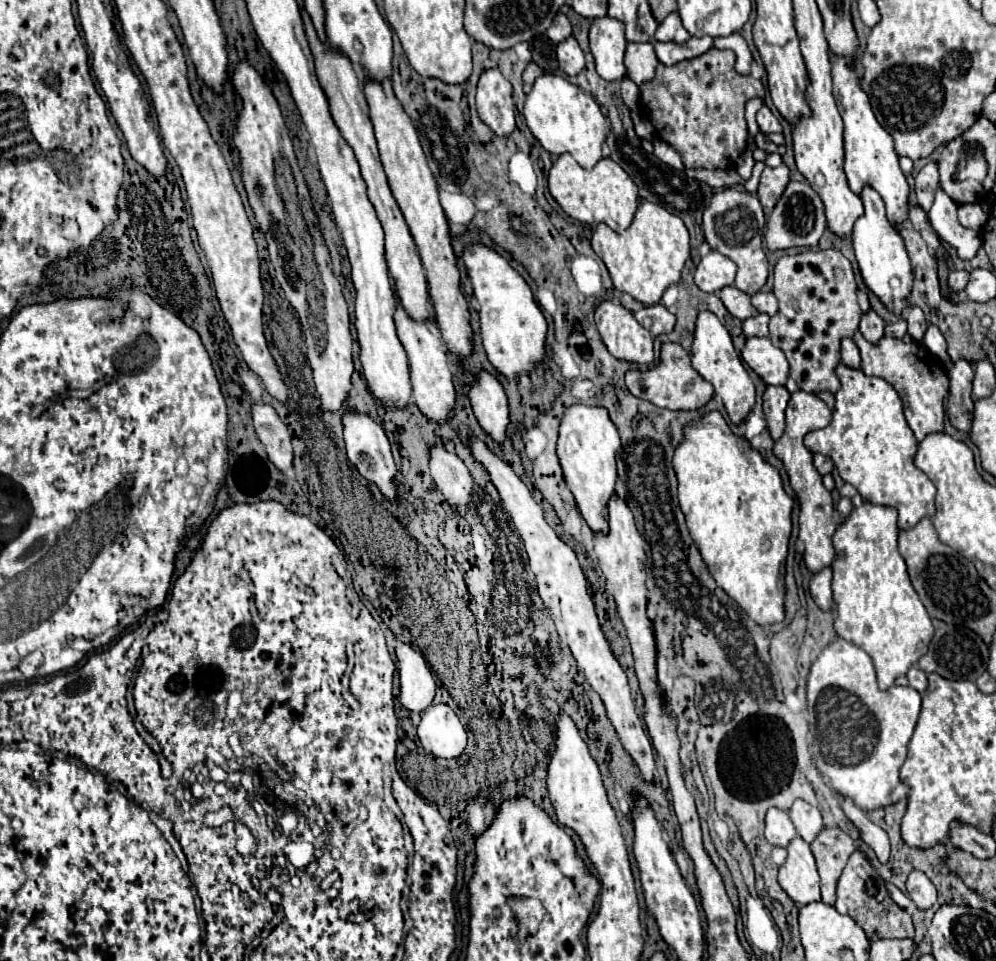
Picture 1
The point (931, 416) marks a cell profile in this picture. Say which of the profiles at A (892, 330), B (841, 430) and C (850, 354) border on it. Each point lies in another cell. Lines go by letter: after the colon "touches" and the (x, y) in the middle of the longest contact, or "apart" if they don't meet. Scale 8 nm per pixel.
A: touches (893, 337)
B: touches (899, 398)
C: touches (858, 351)

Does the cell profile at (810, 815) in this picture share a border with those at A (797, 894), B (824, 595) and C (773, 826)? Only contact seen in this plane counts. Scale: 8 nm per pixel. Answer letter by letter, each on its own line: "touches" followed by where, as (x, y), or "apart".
A: touches (803, 839)
B: apart
C: touches (792, 823)

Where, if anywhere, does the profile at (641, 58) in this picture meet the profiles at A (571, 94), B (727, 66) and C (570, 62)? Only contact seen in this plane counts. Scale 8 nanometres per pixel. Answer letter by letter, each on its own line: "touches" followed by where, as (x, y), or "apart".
A: apart
B: touches (652, 76)
C: apart

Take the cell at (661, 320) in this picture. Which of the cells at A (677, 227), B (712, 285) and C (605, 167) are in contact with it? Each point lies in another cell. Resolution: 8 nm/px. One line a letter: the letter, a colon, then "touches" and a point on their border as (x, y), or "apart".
A: touches (651, 304)
B: apart
C: apart

